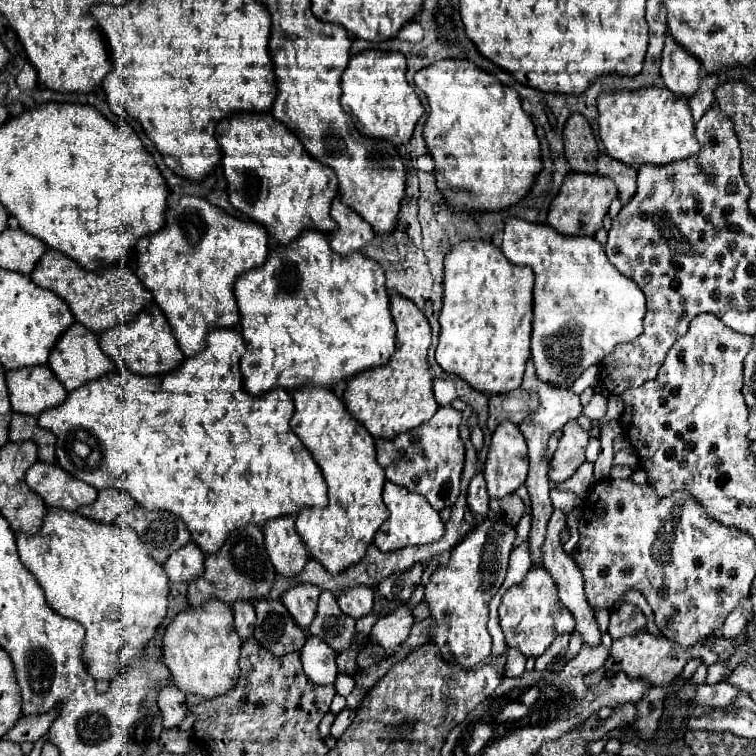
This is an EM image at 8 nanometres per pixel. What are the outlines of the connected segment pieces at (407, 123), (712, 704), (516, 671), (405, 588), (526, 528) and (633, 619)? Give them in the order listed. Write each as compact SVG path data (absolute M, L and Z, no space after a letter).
M364 50L350 58L342 76L342 106L352 116L360 134L382 138L396 146L410 142L424 106L406 80L406 58L400 52Z
M718 682L718 684L702 684L698 686L698 690L692 694L690 702L692 704L700 704L700 706L708 706L708 708L728 708L732 698L736 696L738 688L734 688L728 682Z
M508 648L508 650L506 650L506 666L504 666L504 676L518 678L518 676L524 672L524 666L526 666L526 656L524 656L524 654L520 654L520 650Z
M422 564L412 566L412 570L402 572L402 574L392 574L388 576L384 582L378 584L378 592L386 598L386 600L394 600L398 604L408 602L410 594L416 590L416 586L420 586L420 578L422 578Z
M524 514L524 518L516 524L516 542L514 542L514 548L524 544L528 540L528 532L530 532L530 520L532 516L530 514Z
M624 602L620 608L616 608L610 614L610 626L608 626L608 634L612 636L612 640L618 640L622 636L634 636L642 630L646 630L646 616L642 614L642 610L630 602Z

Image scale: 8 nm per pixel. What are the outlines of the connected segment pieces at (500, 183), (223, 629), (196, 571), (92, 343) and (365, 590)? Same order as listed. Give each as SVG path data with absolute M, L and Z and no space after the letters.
M440 60L424 70L418 70L414 84L428 98L428 120L424 124L426 148L436 164L434 176L444 204L458 206L456 214L464 212L498 212L518 204L532 188L536 174L542 170L540 142L530 116L522 110L518 94L502 86L492 74L482 72L470 60Z
M208 600L202 608L188 608L170 622L164 632L162 650L174 686L186 694L216 698L232 690L240 678L240 646L242 640L234 630L232 608L220 600Z
M190 542L188 546L184 546L182 550L174 552L166 564L164 570L170 578L170 582L194 582L194 578L202 576L204 570L204 554L198 550L198 546L194 546L194 542Z
M74 324L54 346L54 350L50 352L50 370L54 370L54 376L66 386L68 392L76 390L78 386L96 380L98 376L106 376L112 368L112 360L106 358L106 354L102 354L100 346L98 346L98 336L92 334L90 330L86 330L82 324Z
M358 586L358 588L346 590L338 596L338 606L354 620L360 620L372 612L374 592L368 586Z

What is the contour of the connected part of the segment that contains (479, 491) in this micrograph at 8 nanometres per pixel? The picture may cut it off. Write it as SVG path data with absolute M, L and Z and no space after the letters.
M478 472L472 482L470 482L470 488L468 488L468 508L470 512L478 518L478 520L484 520L486 514L490 512L488 508L488 492L486 492L486 480L482 476L482 472Z

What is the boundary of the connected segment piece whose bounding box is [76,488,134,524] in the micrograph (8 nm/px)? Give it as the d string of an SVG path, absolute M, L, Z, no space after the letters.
M104 488L98 492L98 500L90 506L80 506L76 512L84 518L102 522L102 524L112 524L118 516L130 512L134 508L134 500L128 498L124 492L116 488Z

